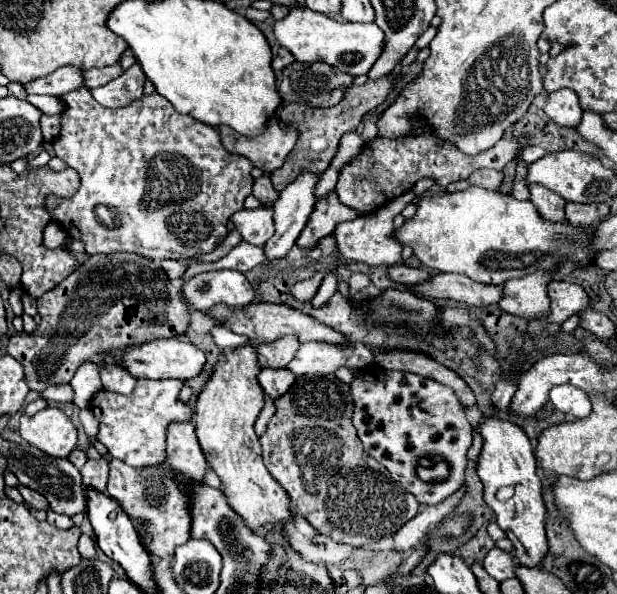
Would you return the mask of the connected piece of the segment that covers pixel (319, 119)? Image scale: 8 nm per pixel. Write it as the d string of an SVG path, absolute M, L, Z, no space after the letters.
M384 75L380 79L368 79L364 85L356 87L348 87L348 93L344 95L344 101L340 101L336 107L330 107L330 109L322 109L322 107L310 107L306 103L288 103L282 107L280 111L280 119L282 119L282 125L286 123L292 123L298 127L300 131L300 139L296 143L296 147L292 149L292 153L286 157L286 163L270 175L272 179L272 185L276 191L282 191L288 183L292 183L302 171L316 171L318 175L330 165L330 161L334 159L336 155L336 149L338 149L338 143L340 143L340 137L346 133L346 131L354 131L358 127L358 123L362 121L362 117L370 111L370 109L376 109L380 103L386 101L388 93L392 91L394 83L398 83L402 79L402 75Z

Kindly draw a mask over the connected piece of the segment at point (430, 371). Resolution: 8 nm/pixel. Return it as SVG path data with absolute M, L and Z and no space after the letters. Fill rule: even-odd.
M380 351L380 353L376 353L374 361L382 369L396 369L396 371L402 371L402 373L416 373L420 377L428 377L428 379L434 379L434 381L450 387L456 393L456 397L458 397L458 401L464 409L476 405L476 399L474 399L472 391L468 389L468 385L454 371L442 367L440 363L432 361L430 357L426 357L422 353Z

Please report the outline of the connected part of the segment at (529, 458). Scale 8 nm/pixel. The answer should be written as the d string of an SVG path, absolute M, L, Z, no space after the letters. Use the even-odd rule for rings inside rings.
M482 419L478 433L484 437L484 447L478 457L478 477L484 483L484 499L496 513L500 529L512 541L518 565L528 569L540 567L548 553L548 539L544 529L546 507L542 499L542 479L538 475L534 447L520 427L500 419ZM502 485L514 485L514 495L506 501L496 499Z

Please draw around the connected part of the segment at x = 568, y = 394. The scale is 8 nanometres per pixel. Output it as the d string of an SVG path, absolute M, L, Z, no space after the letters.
M572 385L554 387L550 391L550 403L558 411L566 413L572 419L584 419L584 417L588 417L592 413L592 401L590 401L590 397L584 391L572 387Z

